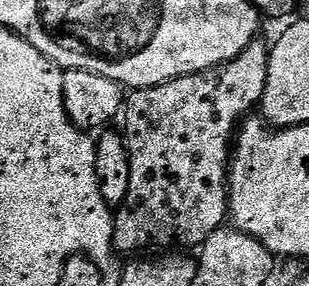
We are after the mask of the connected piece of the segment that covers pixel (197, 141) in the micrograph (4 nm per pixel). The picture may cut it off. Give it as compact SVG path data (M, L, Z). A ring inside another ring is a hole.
M262 41L249 43L232 61L222 63L219 67L213 67L200 73L192 73L184 77L176 77L164 85L155 87L139 87L131 90L124 99L124 120L126 119L126 131L124 138L126 148L130 154L130 164L132 165L132 178L128 181L128 197L117 208L114 221L114 249L115 252L138 251L134 253L146 253L149 247L164 247L160 249L198 249L202 243L207 241L212 233L216 233L227 222L228 219L228 172L232 158L232 140L236 135L236 128L251 114L250 111L261 104L264 97L264 85L268 81L268 57L270 47L262 44Z

